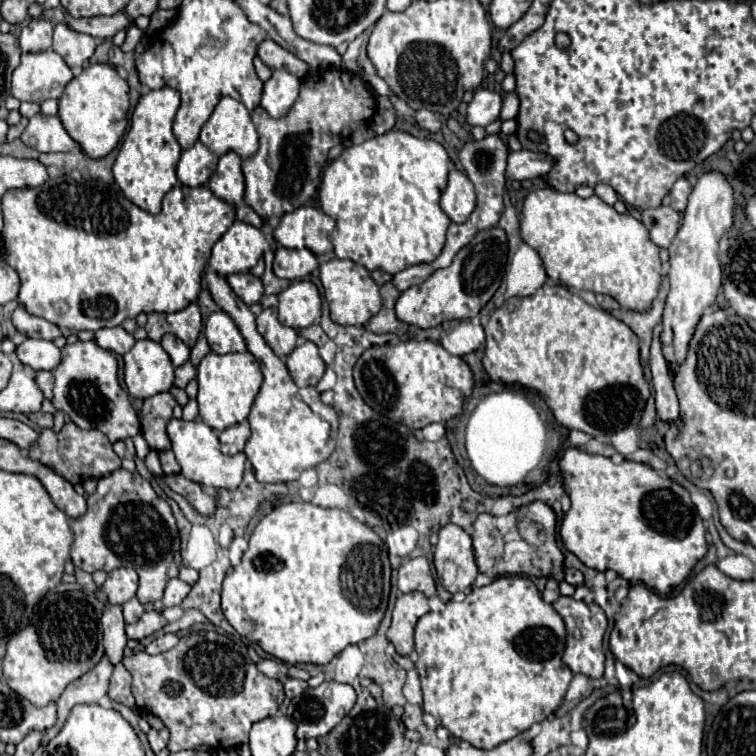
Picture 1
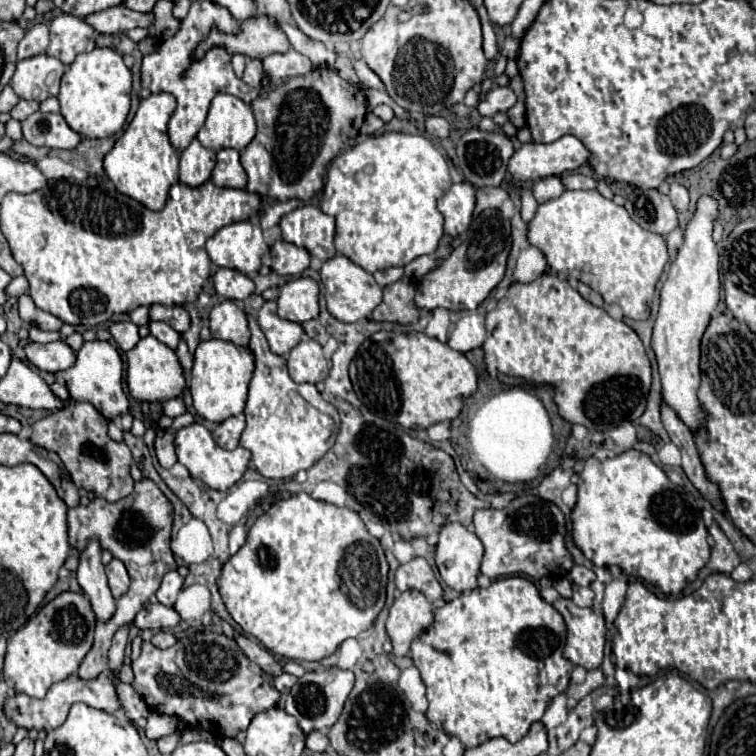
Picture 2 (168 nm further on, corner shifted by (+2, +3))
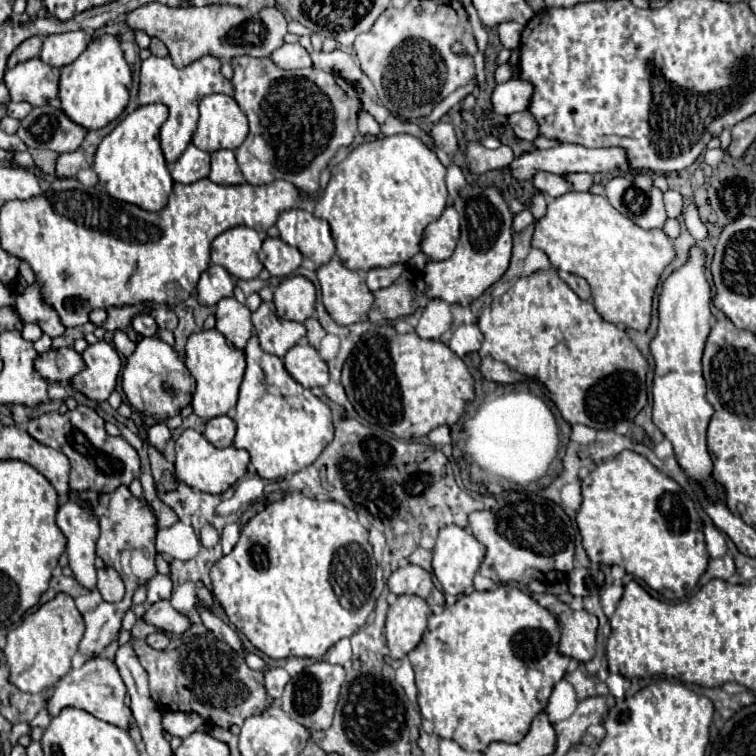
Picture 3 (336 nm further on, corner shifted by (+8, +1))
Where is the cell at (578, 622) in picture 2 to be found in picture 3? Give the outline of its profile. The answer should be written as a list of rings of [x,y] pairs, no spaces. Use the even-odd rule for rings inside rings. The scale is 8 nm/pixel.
[[[556,601],[550,607],[550,613],[558,619],[562,629],[560,639],[560,655],[576,659],[580,663],[588,663],[596,655],[596,635],[598,635],[598,619],[588,611],[572,611],[566,603]]]

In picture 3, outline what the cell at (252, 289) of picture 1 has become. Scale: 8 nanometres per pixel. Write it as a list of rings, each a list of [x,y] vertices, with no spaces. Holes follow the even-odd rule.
[[[210,265],[198,281],[198,301],[202,305],[216,305],[224,297],[234,297],[234,279],[224,267]]]

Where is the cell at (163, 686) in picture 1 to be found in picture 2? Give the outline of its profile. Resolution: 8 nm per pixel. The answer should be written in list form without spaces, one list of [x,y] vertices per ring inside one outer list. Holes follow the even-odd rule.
[[[196,631],[188,637],[180,639],[174,647],[158,649],[152,643],[142,643],[142,653],[136,661],[132,661],[134,669],[134,683],[132,687],[144,697],[148,707],[156,713],[176,715],[180,719],[180,729],[184,727],[198,727],[206,729],[216,737],[236,737],[238,731],[246,729],[256,713],[272,709],[280,693],[274,689],[274,677],[266,671],[262,671],[258,665],[254,665],[236,645],[234,639],[228,639],[226,635],[216,635],[212,631]]]

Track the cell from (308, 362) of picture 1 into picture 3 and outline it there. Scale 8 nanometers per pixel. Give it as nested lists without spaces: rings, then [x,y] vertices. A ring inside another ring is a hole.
[[[298,343],[294,345],[286,357],[284,357],[284,367],[292,375],[294,381],[300,385],[312,389],[312,387],[324,387],[328,383],[328,367],[320,359],[318,351],[308,345],[308,343]]]

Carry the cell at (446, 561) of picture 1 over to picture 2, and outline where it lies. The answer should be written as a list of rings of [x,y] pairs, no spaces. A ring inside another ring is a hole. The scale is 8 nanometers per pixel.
[[[446,523],[436,545],[436,567],[444,583],[456,591],[476,589],[480,561],[484,555],[482,541],[460,523]]]

